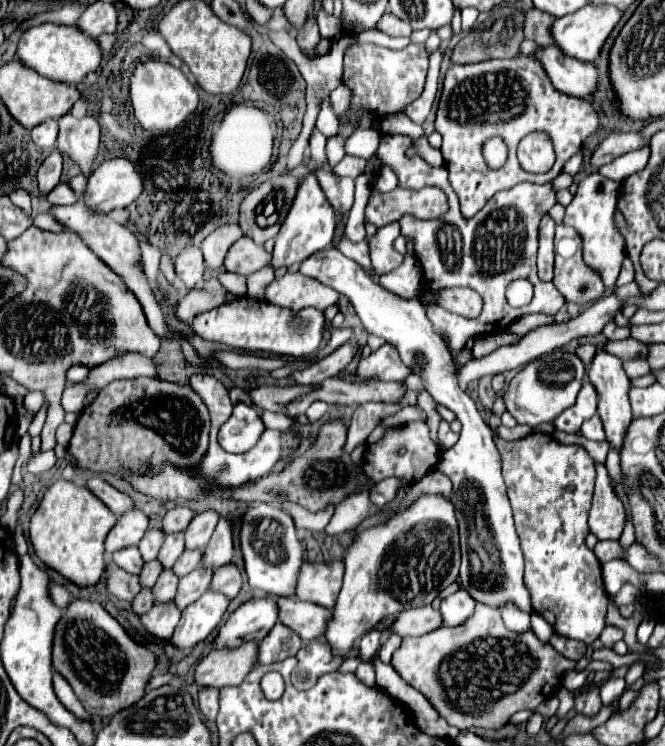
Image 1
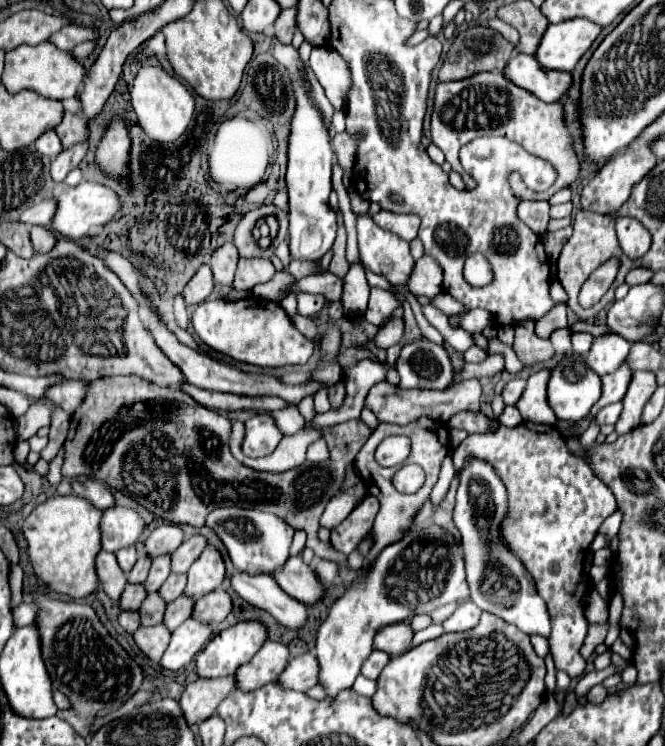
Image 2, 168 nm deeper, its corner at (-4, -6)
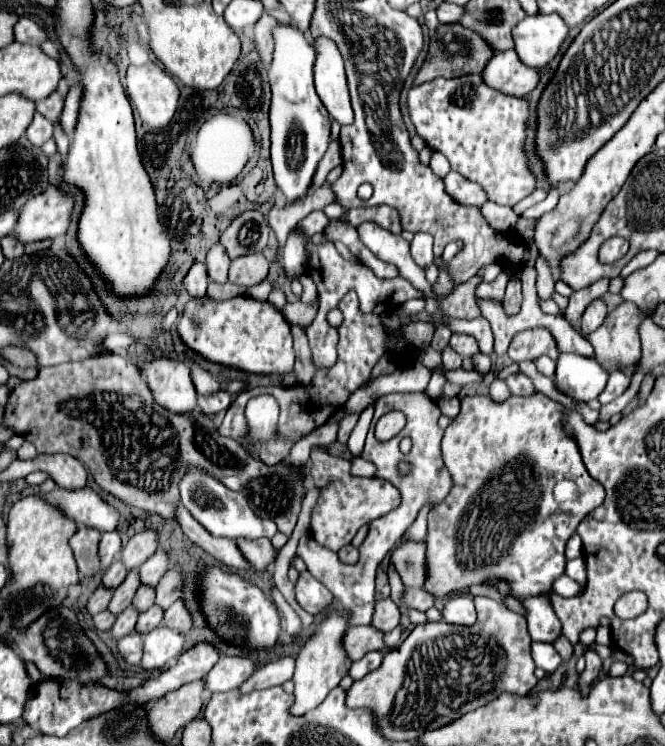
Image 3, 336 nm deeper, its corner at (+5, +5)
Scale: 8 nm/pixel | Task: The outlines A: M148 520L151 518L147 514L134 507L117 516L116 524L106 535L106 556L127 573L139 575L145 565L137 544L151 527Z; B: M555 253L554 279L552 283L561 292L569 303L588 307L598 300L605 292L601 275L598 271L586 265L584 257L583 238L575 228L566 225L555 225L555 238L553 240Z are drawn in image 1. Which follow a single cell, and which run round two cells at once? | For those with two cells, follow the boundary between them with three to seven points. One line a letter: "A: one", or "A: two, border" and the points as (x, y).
A: two, border (136, 546), (127, 545), (116, 550), (109, 557)
B: one

